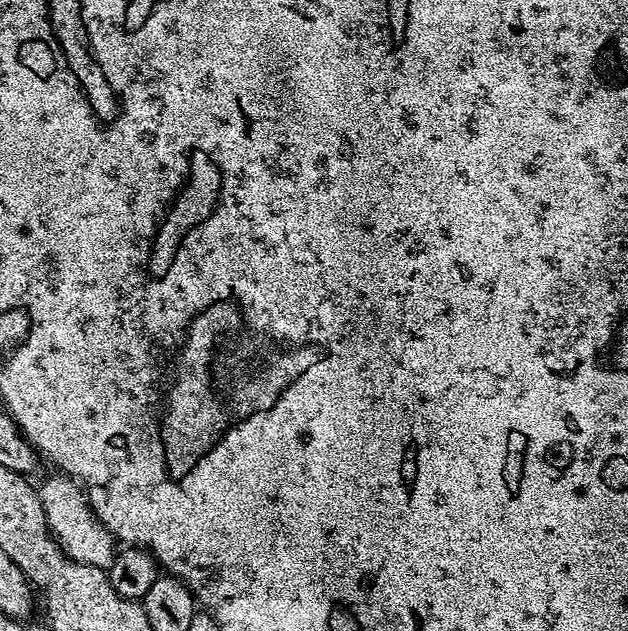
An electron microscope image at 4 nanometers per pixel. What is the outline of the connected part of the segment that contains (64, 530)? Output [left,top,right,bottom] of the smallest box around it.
[38,472,116,570]

